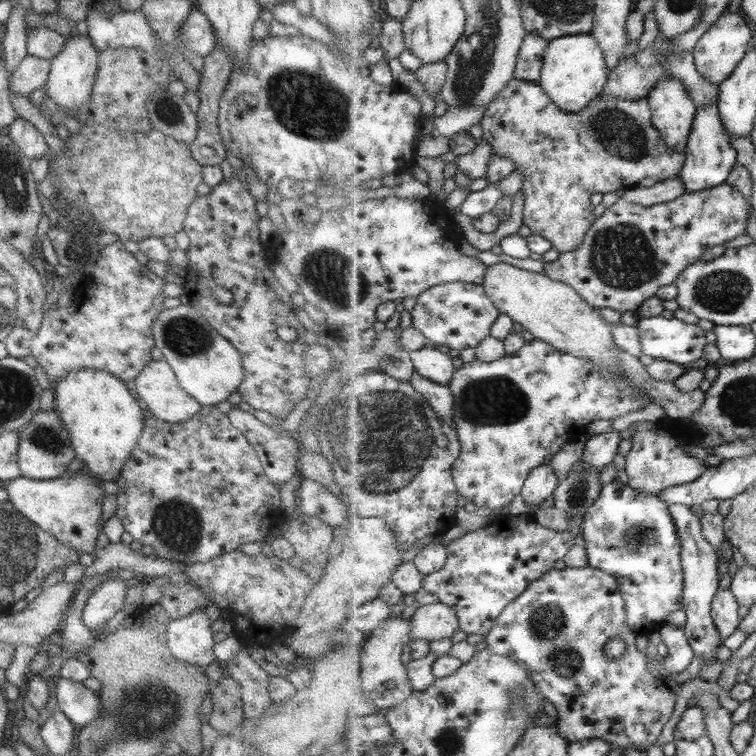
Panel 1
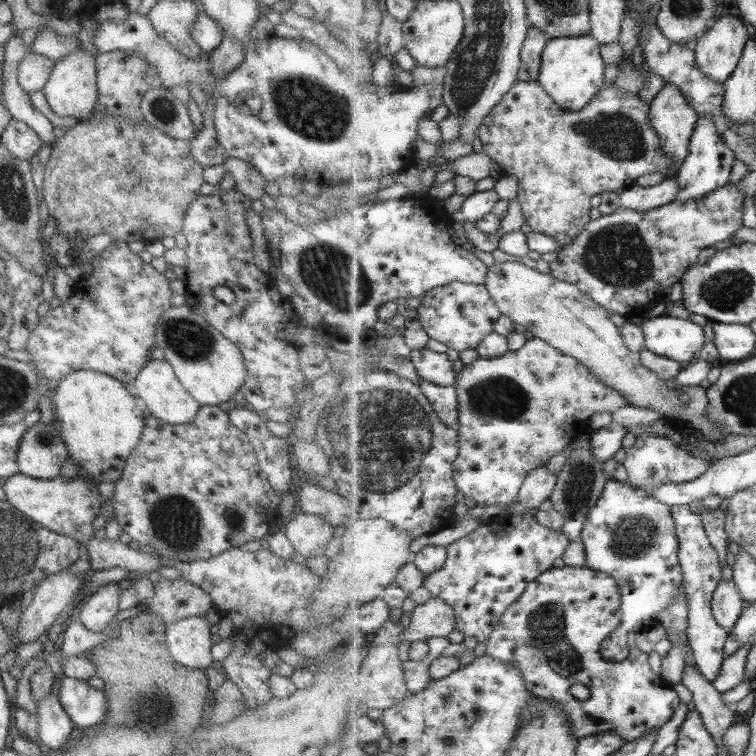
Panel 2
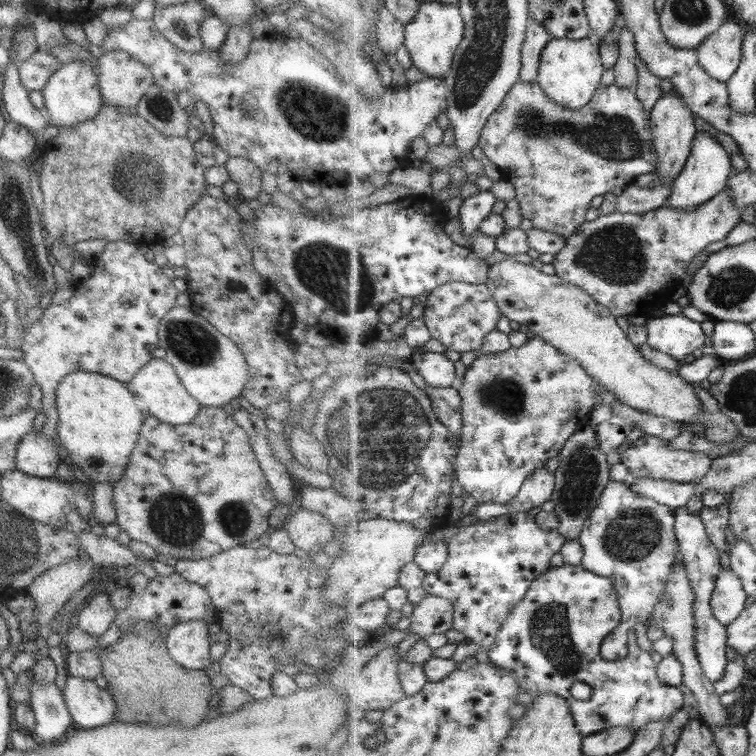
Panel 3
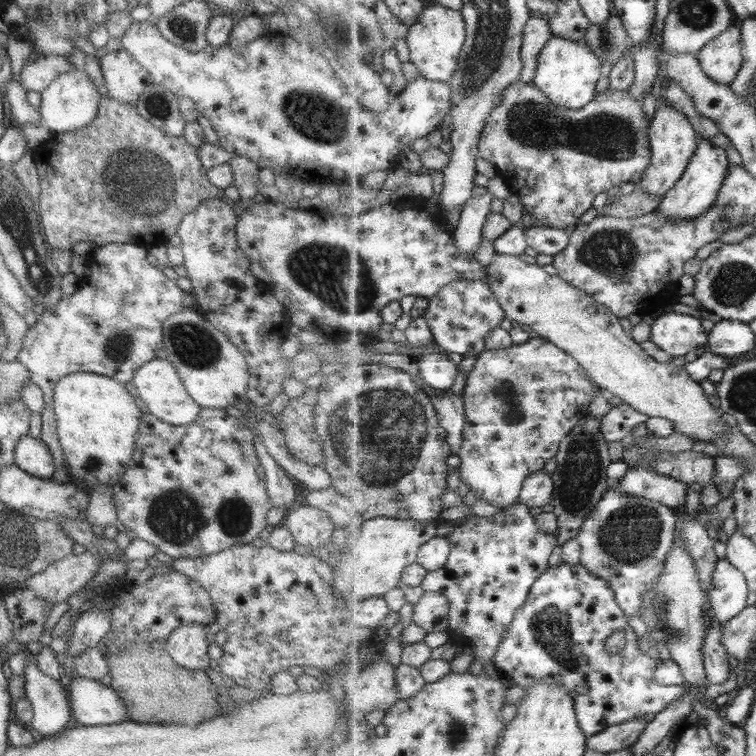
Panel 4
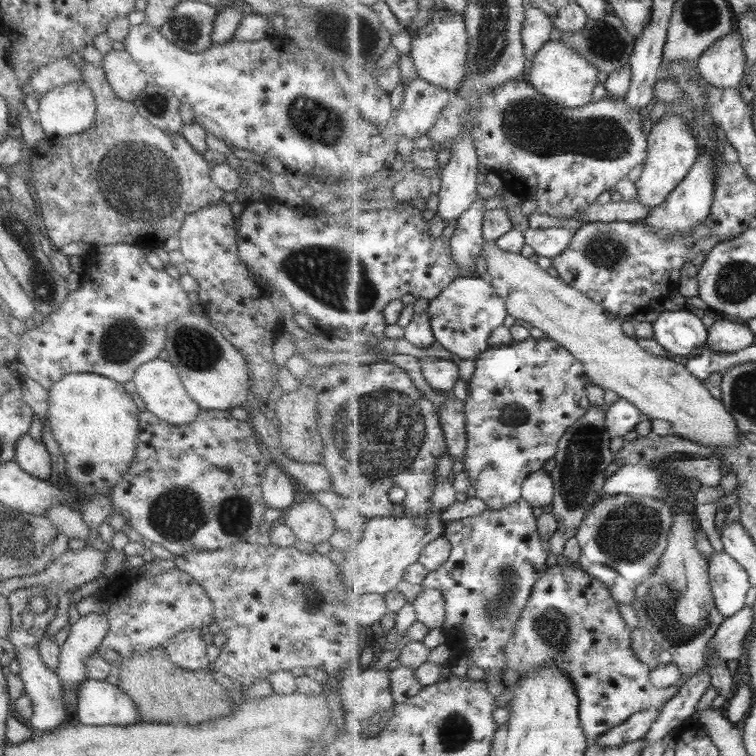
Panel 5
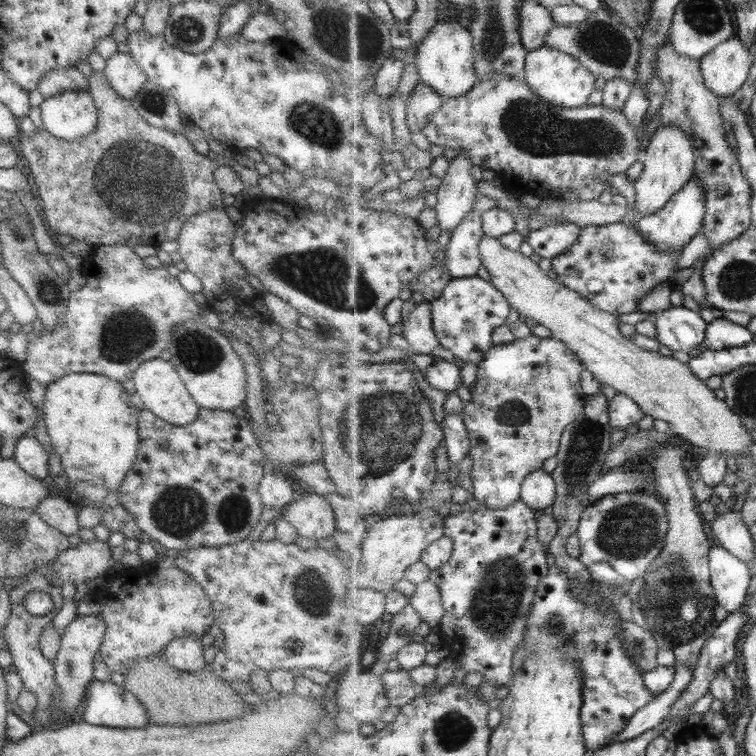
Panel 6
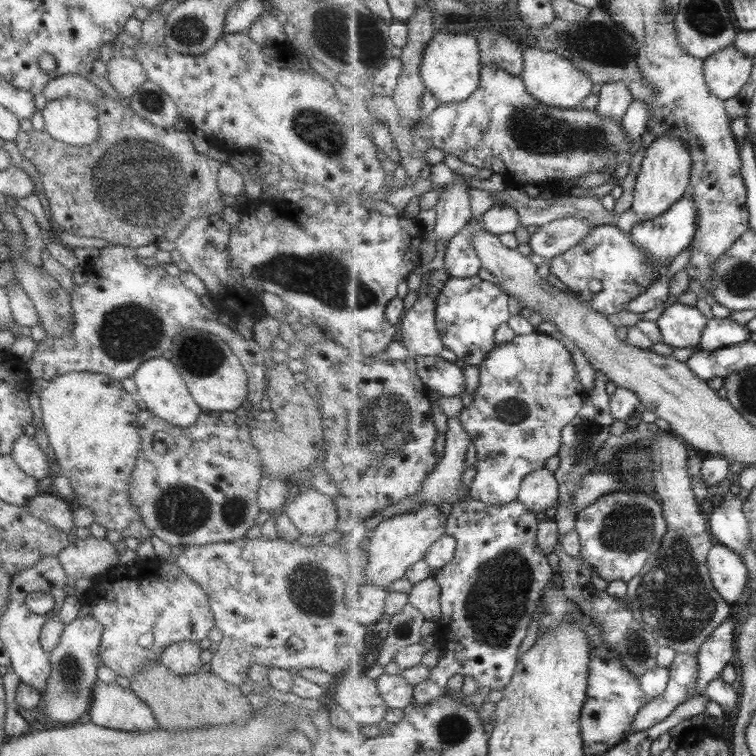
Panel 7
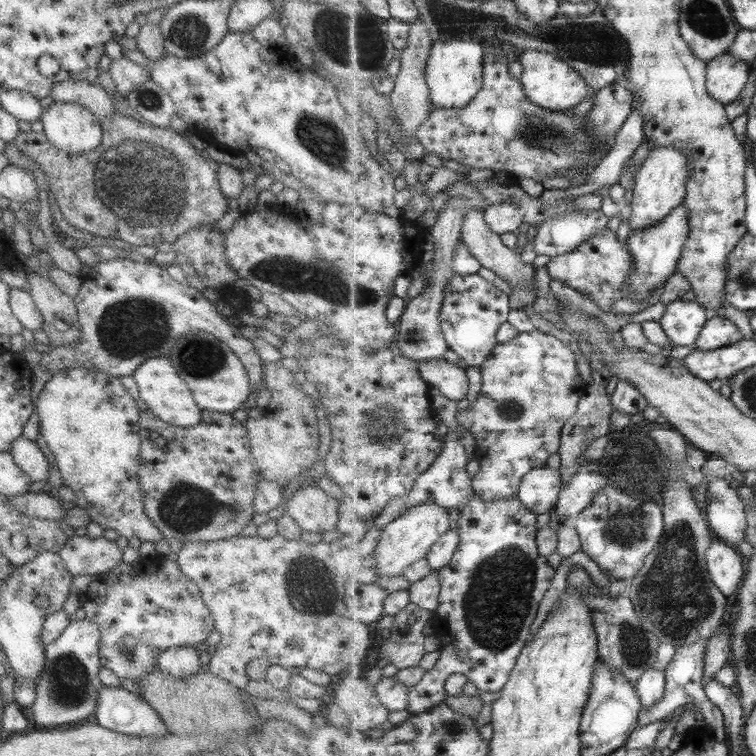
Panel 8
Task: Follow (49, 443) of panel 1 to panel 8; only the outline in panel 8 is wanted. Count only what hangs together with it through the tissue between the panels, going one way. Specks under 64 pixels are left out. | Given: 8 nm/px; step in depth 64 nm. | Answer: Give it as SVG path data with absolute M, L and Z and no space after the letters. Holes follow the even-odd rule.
M19 436L12 442L9 450L13 463L26 474L32 482L43 482L49 476L49 462L36 442Z

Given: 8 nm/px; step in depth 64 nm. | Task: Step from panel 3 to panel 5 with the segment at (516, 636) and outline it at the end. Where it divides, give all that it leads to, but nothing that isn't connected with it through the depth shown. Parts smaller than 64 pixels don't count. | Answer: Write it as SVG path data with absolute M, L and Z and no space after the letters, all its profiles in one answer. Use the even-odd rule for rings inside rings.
M555 564L535 584L527 608L523 610L521 620L517 624L515 636L505 648L507 668L515 670L519 679L531 670L540 670L541 667L551 665L570 676L581 700L580 719L589 746L597 745L597 740L603 734L629 721L634 714L665 706L670 698L681 691L678 685L660 688L653 684L650 678L653 668L633 652L633 630L623 620L618 603L618 600L613 598L612 591L605 586L605 582L597 580L580 565Z

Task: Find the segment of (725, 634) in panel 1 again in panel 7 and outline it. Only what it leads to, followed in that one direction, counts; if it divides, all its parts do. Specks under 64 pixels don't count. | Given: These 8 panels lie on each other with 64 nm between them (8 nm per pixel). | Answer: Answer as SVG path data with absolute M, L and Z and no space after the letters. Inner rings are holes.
M716 542L709 553L708 565L713 584L721 597L731 606L743 604L750 583L747 566L739 553Z

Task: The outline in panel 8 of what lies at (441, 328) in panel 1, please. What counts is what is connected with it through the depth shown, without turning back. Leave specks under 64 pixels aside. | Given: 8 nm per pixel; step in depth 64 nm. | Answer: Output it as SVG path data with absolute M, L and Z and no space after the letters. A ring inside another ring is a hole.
M479 273L455 275L445 286L444 306L441 308L441 328L444 330L449 348L468 366L480 367L498 345L500 326L509 320L512 297L490 283Z

